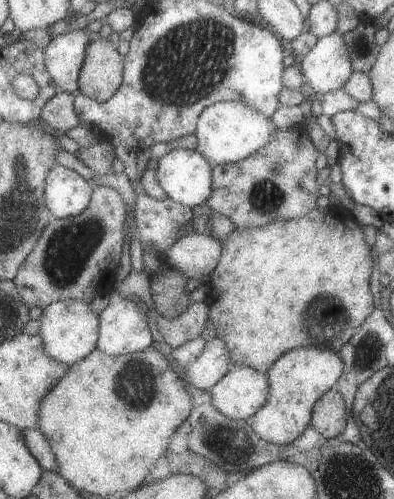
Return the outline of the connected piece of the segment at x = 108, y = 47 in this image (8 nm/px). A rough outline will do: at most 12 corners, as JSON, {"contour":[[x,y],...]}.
{"contour":[[105,38],[89,43],[82,92],[101,103],[124,83],[125,59]]}

